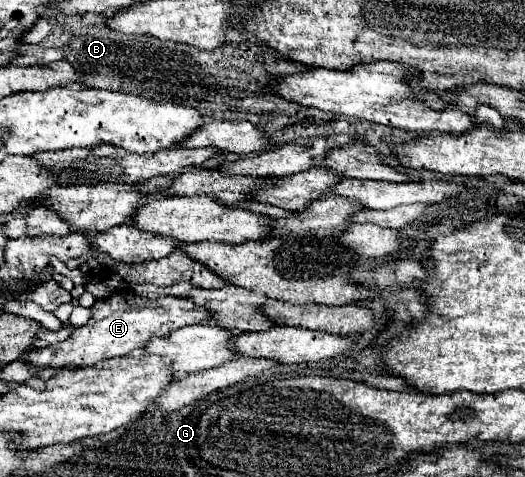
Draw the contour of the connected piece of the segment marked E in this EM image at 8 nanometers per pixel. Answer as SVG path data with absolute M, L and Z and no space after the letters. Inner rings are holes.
M132 291L114 293L108 299L98 299L92 305L92 317L86 325L72 331L72 335L58 343L58 345L46 345L28 351L22 359L32 365L34 369L60 369L66 365L76 367L88 367L92 363L128 355L134 349L144 347L152 337L168 335L174 329L202 323L210 317L210 313L204 307L196 307L190 299L182 297L158 297L158 299L144 299L140 295L134 295Z

